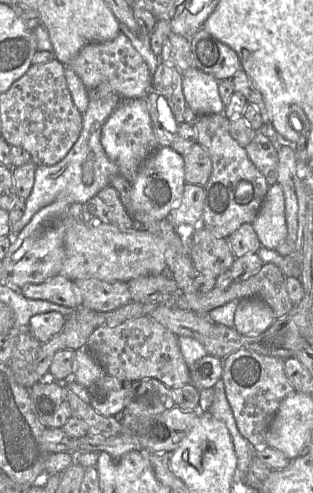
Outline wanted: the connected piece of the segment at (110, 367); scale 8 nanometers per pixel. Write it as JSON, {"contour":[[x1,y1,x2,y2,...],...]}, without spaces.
{"contour":[[149,316,129,319,110,327,97,327,86,348,105,373,131,382,145,378,161,381,170,389,190,384,190,371,179,346,178,336]]}

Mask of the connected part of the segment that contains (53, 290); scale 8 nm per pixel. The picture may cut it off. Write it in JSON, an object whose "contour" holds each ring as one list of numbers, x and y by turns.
{"contour":[[56,275,40,284,27,284,19,292,28,299,45,300,70,308,82,307,83,297,74,281]]}

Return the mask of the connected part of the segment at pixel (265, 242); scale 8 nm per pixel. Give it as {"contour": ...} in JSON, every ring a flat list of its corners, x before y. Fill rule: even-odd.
{"contour":[[280,184,269,186,252,225,261,246,267,249,276,249,287,238,284,193]]}

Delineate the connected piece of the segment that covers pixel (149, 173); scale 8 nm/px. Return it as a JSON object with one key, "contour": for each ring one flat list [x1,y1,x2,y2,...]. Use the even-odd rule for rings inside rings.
{"contour":[[159,147,136,171,131,183,132,211,145,212,157,220,168,218,181,201,185,183,183,156,172,147]]}

